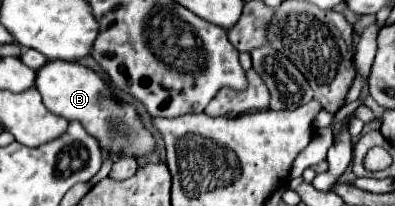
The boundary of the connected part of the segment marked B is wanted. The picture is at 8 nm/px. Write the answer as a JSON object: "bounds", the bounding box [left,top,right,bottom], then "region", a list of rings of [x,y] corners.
{"bounds":[36,60,156,160],"region":[[[52,60],[36,72],[36,90],[42,94],[42,102],[48,110],[66,120],[80,122],[84,130],[98,140],[102,152],[106,152],[112,160],[122,158],[122,154],[132,154],[132,158],[154,154],[156,138],[144,126],[136,106],[118,102],[110,94],[108,82],[104,82],[98,72],[78,62]]]}

